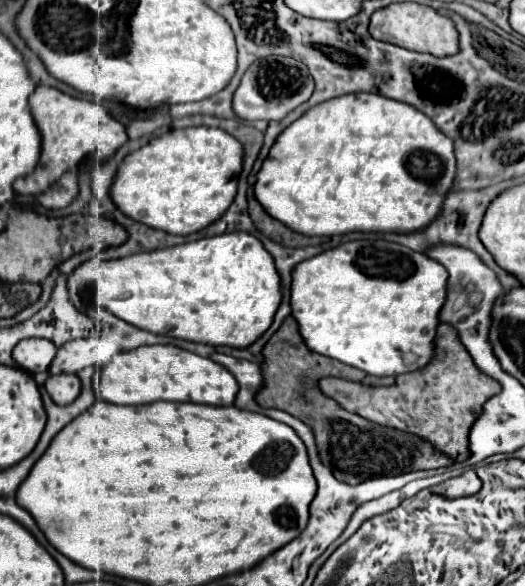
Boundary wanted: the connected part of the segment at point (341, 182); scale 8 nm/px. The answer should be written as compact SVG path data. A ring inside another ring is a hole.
M354 92L354 94L336 96L322 104L312 106L298 120L294 120L290 126L286 126L278 134L276 142L272 144L272 148L268 152L268 158L262 162L262 168L256 174L254 196L272 218L280 220L290 230L306 234L306 236L332 236L332 234L346 234L346 232L354 232L354 230L360 230L360 232L364 232L364 230L368 230L368 232L380 232L380 230L384 230L384 232L412 232L412 230L420 230L420 228L428 226L440 214L442 200L444 200L446 192L452 188L454 176L456 176L454 142L446 134L442 134L426 114L422 114L420 110L416 110L414 106L410 106L406 102L396 102L396 100L380 96L380 94Z

